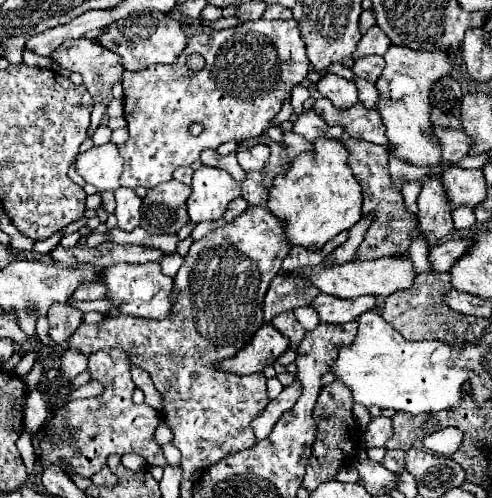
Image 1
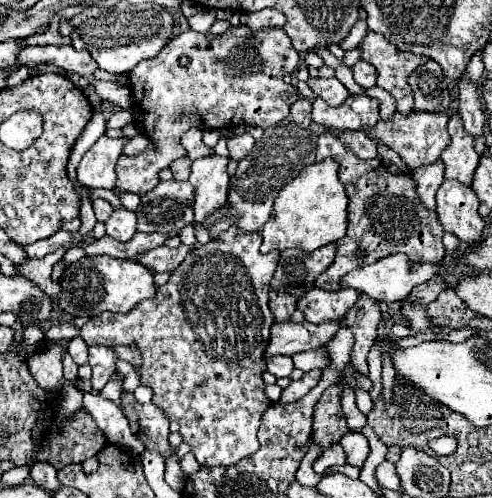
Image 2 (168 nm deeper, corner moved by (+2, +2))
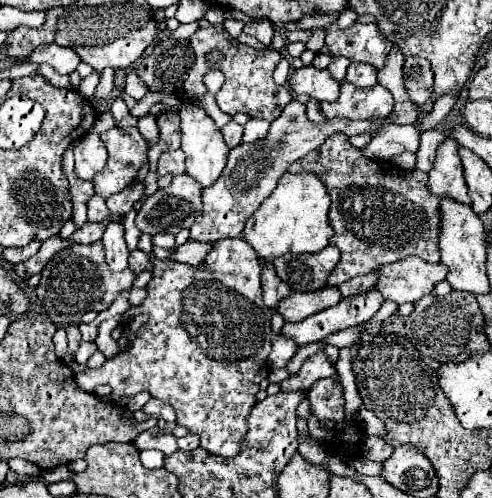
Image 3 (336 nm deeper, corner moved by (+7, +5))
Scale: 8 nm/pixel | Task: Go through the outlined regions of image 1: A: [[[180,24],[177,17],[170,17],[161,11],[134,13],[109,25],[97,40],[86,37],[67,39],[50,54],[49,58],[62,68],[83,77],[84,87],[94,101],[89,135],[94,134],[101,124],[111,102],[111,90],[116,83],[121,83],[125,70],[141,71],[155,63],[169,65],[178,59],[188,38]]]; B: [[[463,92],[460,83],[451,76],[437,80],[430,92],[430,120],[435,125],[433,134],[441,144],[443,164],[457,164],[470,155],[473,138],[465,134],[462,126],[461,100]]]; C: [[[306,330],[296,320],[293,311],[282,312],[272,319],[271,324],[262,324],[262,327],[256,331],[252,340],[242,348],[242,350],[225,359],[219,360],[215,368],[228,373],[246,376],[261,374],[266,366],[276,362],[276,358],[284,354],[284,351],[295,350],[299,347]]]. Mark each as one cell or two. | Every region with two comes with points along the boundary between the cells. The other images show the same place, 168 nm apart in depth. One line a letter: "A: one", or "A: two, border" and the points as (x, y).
A: two, border (96, 41), (114, 50), (119, 55), (125, 69)
B: two, border (435, 126), (441, 126), (444, 129), (462, 130)
C: two, border (270, 324), (288, 341), (289, 347)

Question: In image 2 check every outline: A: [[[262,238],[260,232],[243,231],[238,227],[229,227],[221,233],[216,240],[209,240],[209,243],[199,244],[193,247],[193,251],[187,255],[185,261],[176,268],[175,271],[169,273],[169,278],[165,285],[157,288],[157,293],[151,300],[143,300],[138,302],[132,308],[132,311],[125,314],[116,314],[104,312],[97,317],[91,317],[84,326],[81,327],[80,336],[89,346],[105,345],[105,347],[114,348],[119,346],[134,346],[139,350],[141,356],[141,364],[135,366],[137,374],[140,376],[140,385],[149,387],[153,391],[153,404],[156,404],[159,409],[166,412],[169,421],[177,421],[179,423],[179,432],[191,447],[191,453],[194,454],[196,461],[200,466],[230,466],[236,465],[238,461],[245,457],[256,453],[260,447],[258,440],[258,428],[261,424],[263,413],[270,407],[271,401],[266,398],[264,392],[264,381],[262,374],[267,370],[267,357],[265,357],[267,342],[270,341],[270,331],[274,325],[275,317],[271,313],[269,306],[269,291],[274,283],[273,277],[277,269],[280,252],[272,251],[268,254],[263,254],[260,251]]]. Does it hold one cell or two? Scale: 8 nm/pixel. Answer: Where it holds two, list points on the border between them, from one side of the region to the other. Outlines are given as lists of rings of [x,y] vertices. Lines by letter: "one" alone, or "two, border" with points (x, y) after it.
A: one

